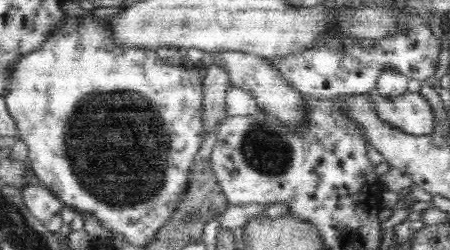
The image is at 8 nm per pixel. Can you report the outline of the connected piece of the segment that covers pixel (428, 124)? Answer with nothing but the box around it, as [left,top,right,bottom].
[370,88,434,135]

